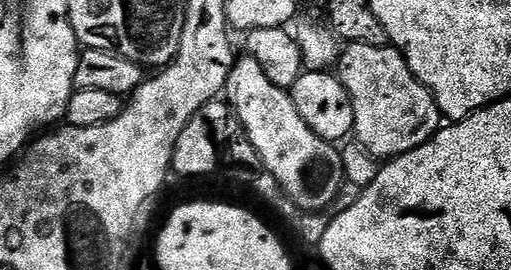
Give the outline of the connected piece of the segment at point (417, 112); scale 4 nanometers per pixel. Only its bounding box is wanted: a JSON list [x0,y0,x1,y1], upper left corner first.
[336,42,444,162]

